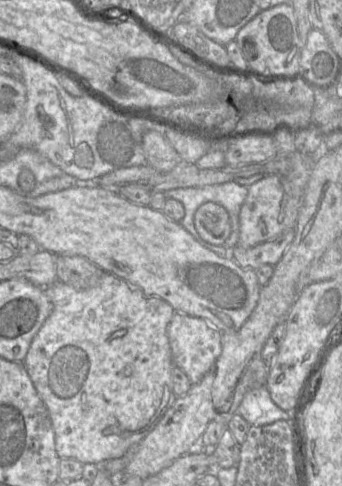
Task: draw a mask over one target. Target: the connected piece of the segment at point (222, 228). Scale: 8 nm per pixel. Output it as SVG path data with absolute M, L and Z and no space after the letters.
M206 202L197 208L194 225L200 237L213 245L222 245L231 233L227 210L214 202Z

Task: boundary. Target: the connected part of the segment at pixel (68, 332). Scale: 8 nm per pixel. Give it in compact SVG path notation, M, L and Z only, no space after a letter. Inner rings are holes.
M106 272L96 286L86 290L77 290L58 280L45 289L53 303L53 310L33 338L23 364L38 395L48 409L55 432L56 452L60 459L75 459L84 465L103 465L110 460L119 459L128 450L137 447L177 399L173 390L172 369L174 364L167 335L167 328L175 310L165 300L157 296L149 296L140 288Z

